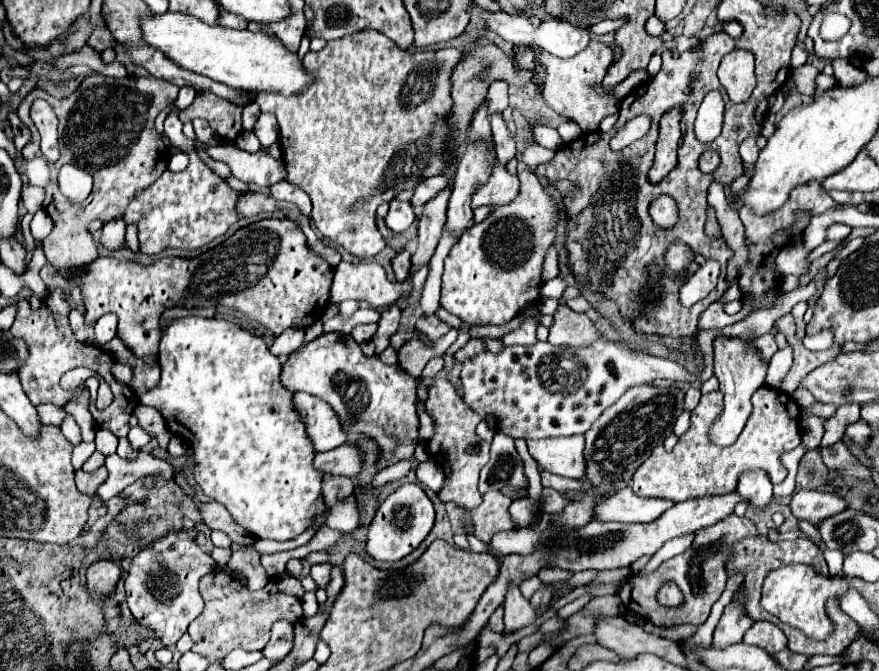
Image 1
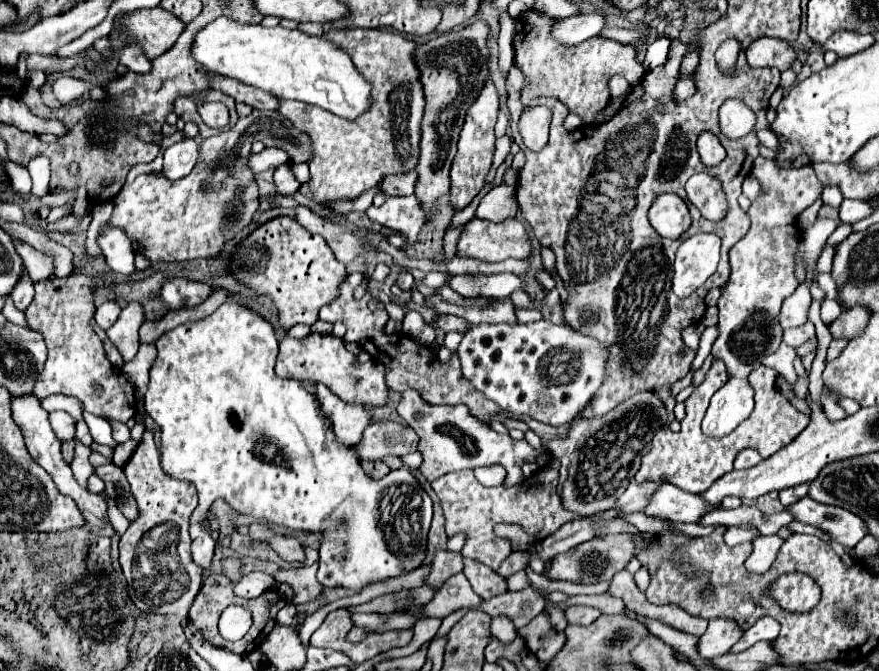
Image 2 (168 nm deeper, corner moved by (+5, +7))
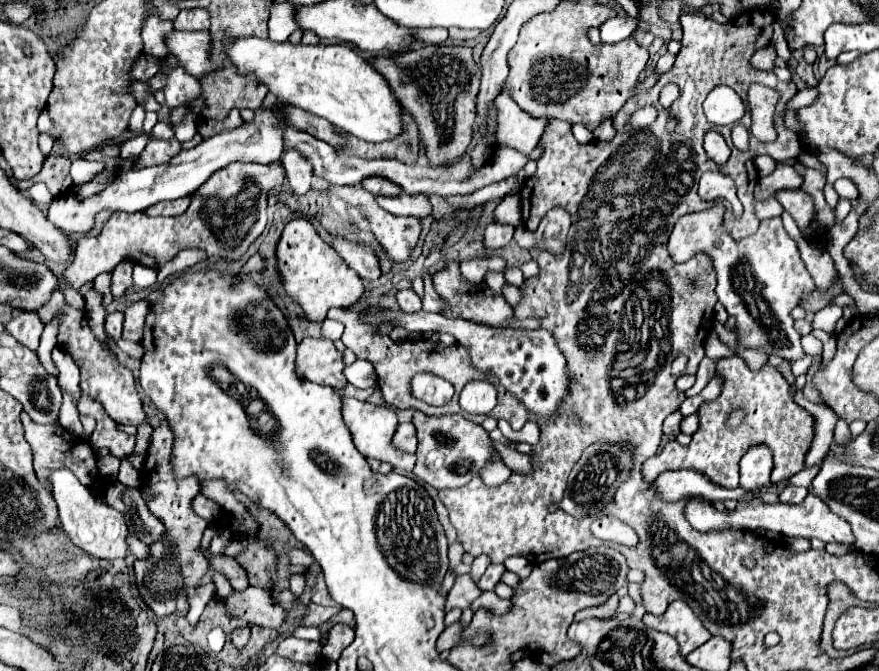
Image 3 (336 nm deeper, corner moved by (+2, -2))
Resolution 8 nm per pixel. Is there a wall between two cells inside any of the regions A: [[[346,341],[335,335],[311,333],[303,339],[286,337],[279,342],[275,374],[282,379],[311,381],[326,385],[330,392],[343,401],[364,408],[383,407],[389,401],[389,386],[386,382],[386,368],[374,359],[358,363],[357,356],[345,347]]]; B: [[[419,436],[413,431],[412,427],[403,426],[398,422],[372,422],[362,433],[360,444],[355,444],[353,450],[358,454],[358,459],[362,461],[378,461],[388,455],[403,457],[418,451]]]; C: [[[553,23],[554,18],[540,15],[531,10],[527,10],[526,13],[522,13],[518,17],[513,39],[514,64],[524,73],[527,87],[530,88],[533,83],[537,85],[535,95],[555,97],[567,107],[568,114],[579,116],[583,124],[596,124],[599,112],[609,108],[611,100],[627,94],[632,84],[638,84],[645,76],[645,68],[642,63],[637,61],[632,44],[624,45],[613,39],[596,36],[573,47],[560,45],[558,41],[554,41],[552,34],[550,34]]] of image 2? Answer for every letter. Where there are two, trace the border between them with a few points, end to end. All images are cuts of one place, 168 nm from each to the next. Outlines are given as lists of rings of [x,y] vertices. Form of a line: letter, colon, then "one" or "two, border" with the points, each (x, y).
A: one
B: one
C: two, border (631, 84), (622, 75), (614, 74), (607, 82), (611, 99)

